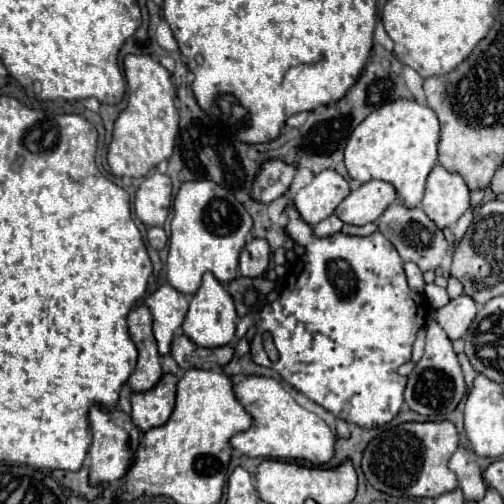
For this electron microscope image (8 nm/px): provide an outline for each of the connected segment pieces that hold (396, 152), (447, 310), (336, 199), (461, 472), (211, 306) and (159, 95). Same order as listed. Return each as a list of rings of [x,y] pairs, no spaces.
[[[396,100],[374,110],[356,126],[344,150],[344,164],[350,178],[358,182],[368,182],[374,178],[386,180],[394,186],[406,208],[416,208],[422,202],[424,182],[436,166],[438,142],[438,116],[428,106],[414,100]]]
[[[466,294],[458,296],[444,308],[432,310],[432,318],[446,330],[452,342],[466,334],[470,322],[474,320],[474,314],[476,314],[476,304],[472,298],[466,298]]]
[[[324,170],[294,196],[292,206],[306,224],[316,226],[328,218],[348,194],[348,182],[338,172]]]
[[[460,446],[450,460],[450,470],[458,476],[460,490],[464,492],[464,500],[478,502],[486,494],[486,484],[482,478],[482,470],[476,464],[476,454]]]
[[[210,272],[204,274],[200,290],[192,296],[190,300],[190,310],[186,314],[186,320],[182,324],[182,332],[202,348],[220,348],[226,344],[234,342],[236,334],[236,310],[234,310],[234,300],[226,292],[224,284],[218,282]]]
[[[128,54],[124,58],[124,75],[128,102],[126,110],[114,124],[114,134],[108,148],[108,164],[116,176],[144,178],[174,152],[180,122],[178,110],[174,106],[176,90],[170,72],[150,56]]]

